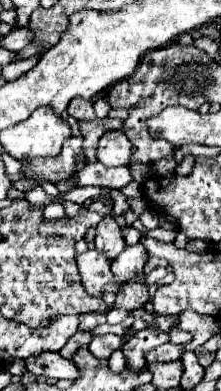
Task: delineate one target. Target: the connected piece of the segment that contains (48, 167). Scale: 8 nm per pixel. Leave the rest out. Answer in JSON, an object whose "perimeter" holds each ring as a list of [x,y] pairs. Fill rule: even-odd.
{"perimeter":[[[70,136],[56,158],[38,158],[38,160],[26,162],[26,168],[22,174],[26,178],[32,176],[32,178],[42,178],[46,182],[60,182],[74,176],[76,158],[84,160],[82,136]]]}

